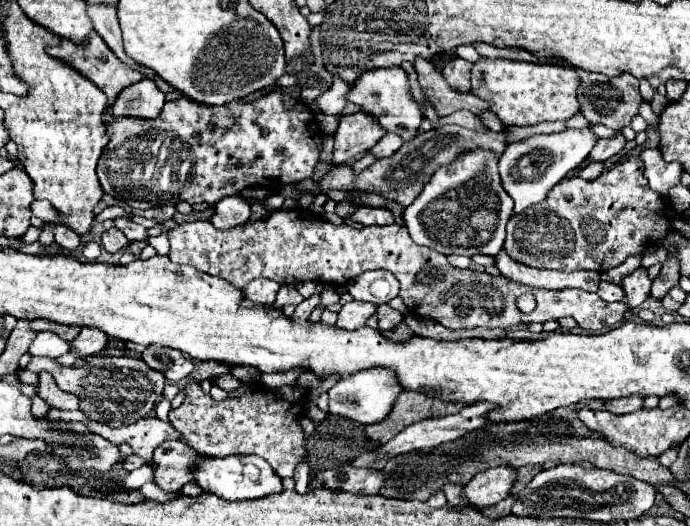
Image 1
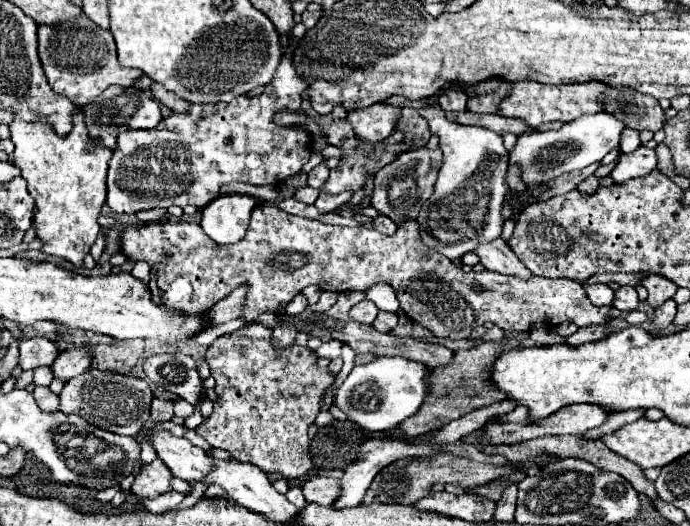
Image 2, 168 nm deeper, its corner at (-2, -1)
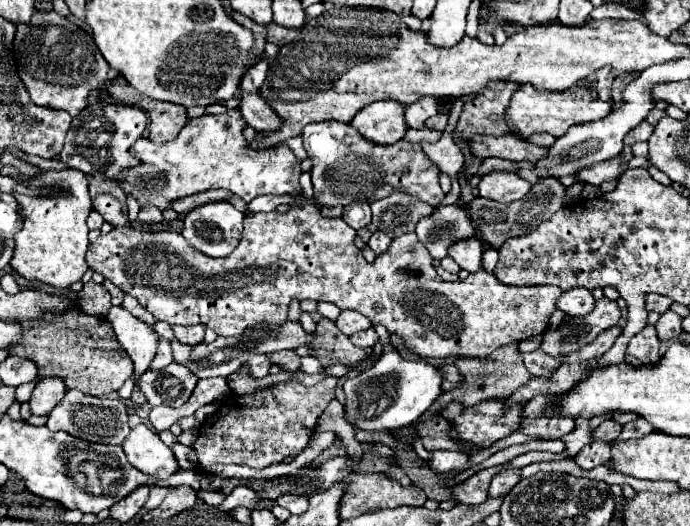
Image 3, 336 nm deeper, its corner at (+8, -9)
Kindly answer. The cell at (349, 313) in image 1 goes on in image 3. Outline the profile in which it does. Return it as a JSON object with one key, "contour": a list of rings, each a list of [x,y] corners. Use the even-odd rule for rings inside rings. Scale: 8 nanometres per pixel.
{"contour":[[[342,311],[340,317],[336,319],[336,325],[338,329],[344,333],[344,335],[354,335],[358,331],[364,331],[364,329],[370,329],[372,327],[372,321],[364,315],[360,315],[358,311]]]}

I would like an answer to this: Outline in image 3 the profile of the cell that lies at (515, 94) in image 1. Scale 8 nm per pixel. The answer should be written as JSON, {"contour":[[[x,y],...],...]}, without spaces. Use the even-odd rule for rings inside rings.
{"contour":[[[580,83],[574,89],[562,93],[536,91],[532,85],[520,85],[506,109],[506,123],[516,131],[518,137],[524,139],[528,139],[532,133],[550,133],[554,137],[562,137],[572,123],[598,121],[604,119],[610,111],[612,111],[612,103],[602,101],[598,93],[594,93],[586,83]]]}

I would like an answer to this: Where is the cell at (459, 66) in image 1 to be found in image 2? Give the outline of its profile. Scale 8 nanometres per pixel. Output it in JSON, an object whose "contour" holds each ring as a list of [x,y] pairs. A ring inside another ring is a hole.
{"contour":[[[446,89],[438,97],[438,105],[444,111],[464,111],[466,109],[466,93],[462,89]]]}

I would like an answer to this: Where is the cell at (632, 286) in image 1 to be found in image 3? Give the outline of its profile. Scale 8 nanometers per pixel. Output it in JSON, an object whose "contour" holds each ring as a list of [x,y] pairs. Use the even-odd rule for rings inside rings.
{"contour":[[[602,297],[596,303],[596,309],[586,317],[572,317],[560,329],[550,329],[542,337],[542,349],[552,355],[560,357],[562,353],[570,353],[586,343],[590,343],[600,331],[616,325],[620,319],[620,307],[616,301]]]}

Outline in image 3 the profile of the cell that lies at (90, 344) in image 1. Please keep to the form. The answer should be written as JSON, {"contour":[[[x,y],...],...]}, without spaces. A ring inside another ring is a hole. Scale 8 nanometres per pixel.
{"contour":[[[56,375],[48,377],[48,379],[38,379],[36,389],[28,401],[32,413],[34,415],[48,415],[56,407],[56,403],[64,397],[64,393],[66,393],[64,381],[56,379]]]}

